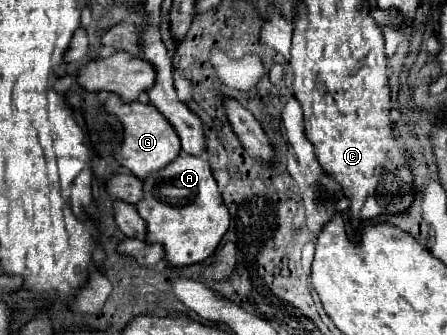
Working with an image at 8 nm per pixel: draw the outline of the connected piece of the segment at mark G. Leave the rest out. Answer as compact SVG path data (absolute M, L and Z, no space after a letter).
M112 96L104 102L106 110L112 112L122 124L124 124L124 142L122 146L116 150L116 160L128 168L134 176L138 178L146 178L158 170L162 170L164 166L168 166L170 162L174 162L180 154L180 138L178 132L174 130L174 126L158 112L158 108L154 104L142 104L142 102L122 102L122 98Z

